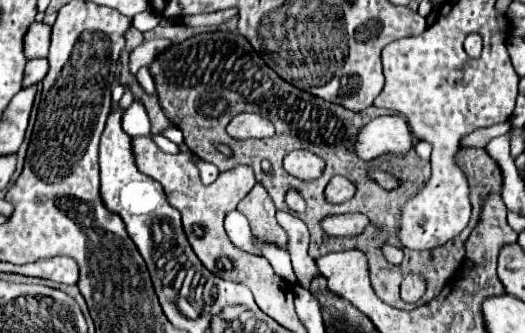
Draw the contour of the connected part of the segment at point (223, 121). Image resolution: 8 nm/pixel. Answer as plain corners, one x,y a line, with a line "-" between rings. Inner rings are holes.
213,31
213,33
201,33
195,37
189,37
181,43
173,43
163,53
155,57
155,61
149,65
149,71
153,75
159,105
169,117
169,121
183,133
185,145
197,155
197,159
213,163
221,173
237,167
237,165
249,165
255,171
255,181
263,183
267,193
271,195
277,209
287,211
285,193
289,189
297,189
301,197
307,203
305,213
301,213
301,221
305,221
311,243
309,243
309,255
313,259
329,253
329,251
341,251
341,249
359,249
365,253
369,263
369,277
371,285
379,299
389,303
391,307
411,311
419,307
417,303
405,303
399,299
399,285
405,279
405,275
411,273
411,267
417,267
417,255
405,255
405,261
397,267
385,263
381,255
381,243
393,243
397,245
397,219
399,219
399,207
413,197
421,185
429,179
429,161
421,159
415,151
411,151
403,159
391,159
383,161
389,165
383,165
381,161
365,163
353,155
353,139
361,131
363,123
367,121
363,113
347,111
335,103
327,103
319,97
309,95
307,91
301,91
293,87
291,83
283,81
279,75
275,75
273,69
265,65
265,61
255,53
255,49
249,45
249,41
233,31
-
239,109
253,111
263,117
267,117
275,125
275,135
269,139
233,139
227,135
225,127
229,121
239,115
-
213,141
225,143
233,149
233,157
225,159
221,153
213,149
-
295,149
305,149
315,155
319,155
325,161
323,175
313,181
301,181
297,187
297,177
289,175
283,169
283,157
-
267,159
273,165
273,177
267,177
261,171
261,161
-
389,167
393,175
397,175
403,185
395,189
393,193
387,193
379,185
367,179
369,169
-
333,175
343,175
355,185
355,195
341,203
331,205
325,201
325,187
331,181
-
343,213
363,213
369,219
383,225
383,231
377,233
371,225
365,227
363,233
351,235
351,237
329,237
321,229
321,221
329,215
343,215

